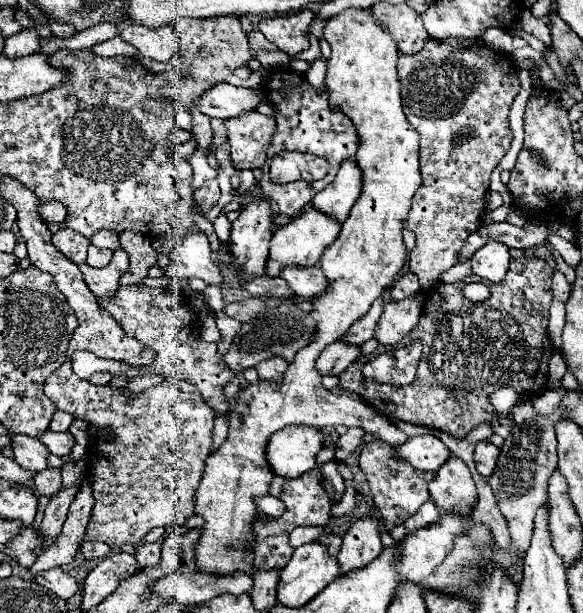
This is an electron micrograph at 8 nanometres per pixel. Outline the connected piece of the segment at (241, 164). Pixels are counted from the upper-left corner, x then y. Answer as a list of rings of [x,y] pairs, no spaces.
[[[248,112],[248,116],[240,116],[240,120],[224,120],[224,126],[232,146],[232,166],[240,170],[262,168],[276,130],[276,120],[260,112]]]

